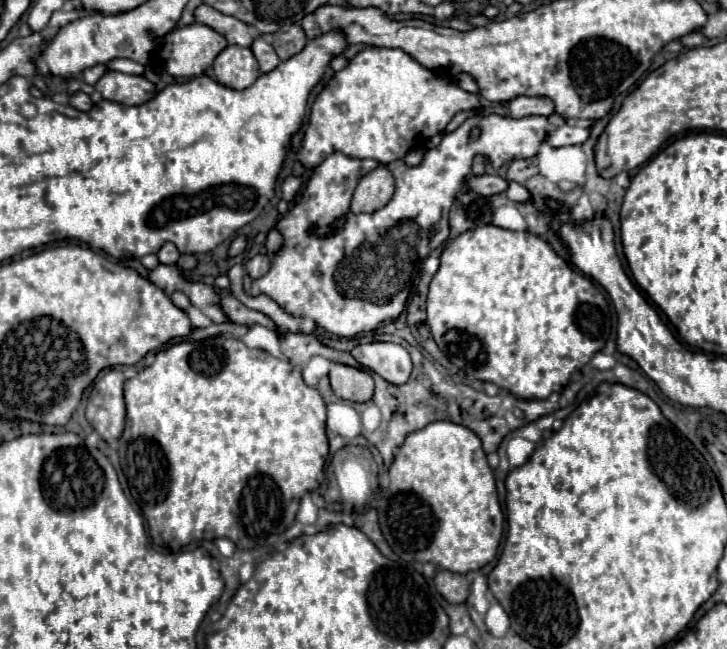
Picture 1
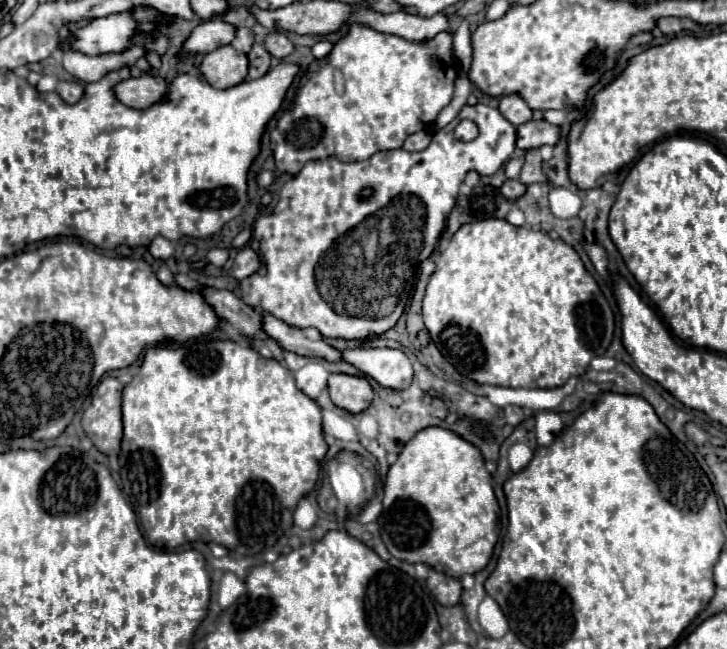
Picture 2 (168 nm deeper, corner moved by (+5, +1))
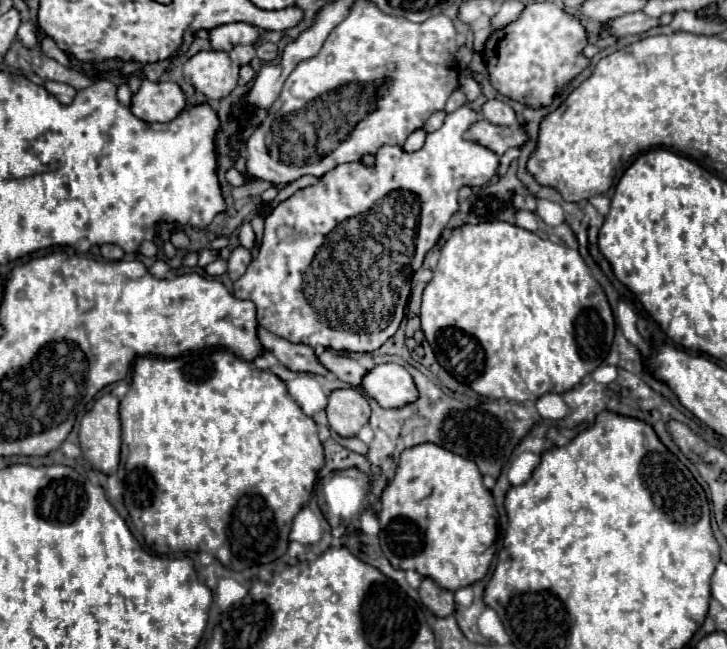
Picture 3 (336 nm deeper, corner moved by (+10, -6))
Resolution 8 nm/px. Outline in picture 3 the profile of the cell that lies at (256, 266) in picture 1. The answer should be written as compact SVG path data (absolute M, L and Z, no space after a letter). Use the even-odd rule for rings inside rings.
M238 246L228 258L228 276L230 276L230 280L238 280L238 276L242 276L242 272L246 272L250 260L252 260L250 252L244 246Z

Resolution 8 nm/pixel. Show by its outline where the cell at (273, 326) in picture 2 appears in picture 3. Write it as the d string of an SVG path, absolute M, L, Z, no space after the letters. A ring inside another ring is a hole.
M318 350L318 358L322 360L322 364L336 376L340 378L342 382L348 382L352 386L360 386L362 384L362 378L368 374L368 370L364 366L360 366L356 360L352 358L346 358L346 356L338 356L330 350L324 350L320 354Z

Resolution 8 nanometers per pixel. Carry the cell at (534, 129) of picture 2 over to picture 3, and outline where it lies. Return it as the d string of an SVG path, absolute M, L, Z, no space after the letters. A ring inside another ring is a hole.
M476 120L464 134L466 140L478 142L488 150L502 156L508 148L518 148L526 142L526 134L520 126L496 126L488 120Z

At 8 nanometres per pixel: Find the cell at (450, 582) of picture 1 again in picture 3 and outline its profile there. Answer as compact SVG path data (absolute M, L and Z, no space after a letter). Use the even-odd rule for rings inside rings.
M424 578L420 588L420 600L422 604L434 614L434 616L448 616L454 612L456 608L456 602L454 602L454 592L450 590L444 590L444 588L438 588L438 584L434 584L434 580L430 578Z

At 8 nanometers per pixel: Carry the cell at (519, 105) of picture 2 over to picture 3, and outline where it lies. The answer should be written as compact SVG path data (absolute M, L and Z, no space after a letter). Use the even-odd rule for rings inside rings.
M488 100L482 106L482 118L486 118L492 124L498 124L498 126L516 124L514 110L506 102L502 102L502 100Z

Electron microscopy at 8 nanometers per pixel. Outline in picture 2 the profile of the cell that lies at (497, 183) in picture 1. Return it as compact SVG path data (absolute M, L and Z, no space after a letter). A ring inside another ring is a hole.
M507 179L499 191L507 197L507 199L519 199L523 193L525 193L525 185L521 181L513 181L513 179Z

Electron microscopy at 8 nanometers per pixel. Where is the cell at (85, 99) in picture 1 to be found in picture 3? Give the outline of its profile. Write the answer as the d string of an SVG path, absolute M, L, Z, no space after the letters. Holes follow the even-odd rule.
M52 80L44 82L44 88L46 88L52 96L56 96L62 104L70 104L70 102L74 100L74 96L76 96L76 90L74 90L72 86L68 86L68 84L58 84L58 82L52 82Z

